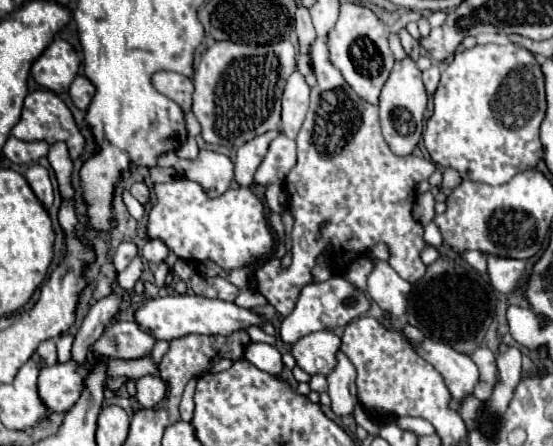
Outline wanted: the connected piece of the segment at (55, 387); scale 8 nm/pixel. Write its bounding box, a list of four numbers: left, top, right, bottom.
[39,361,91,411]

